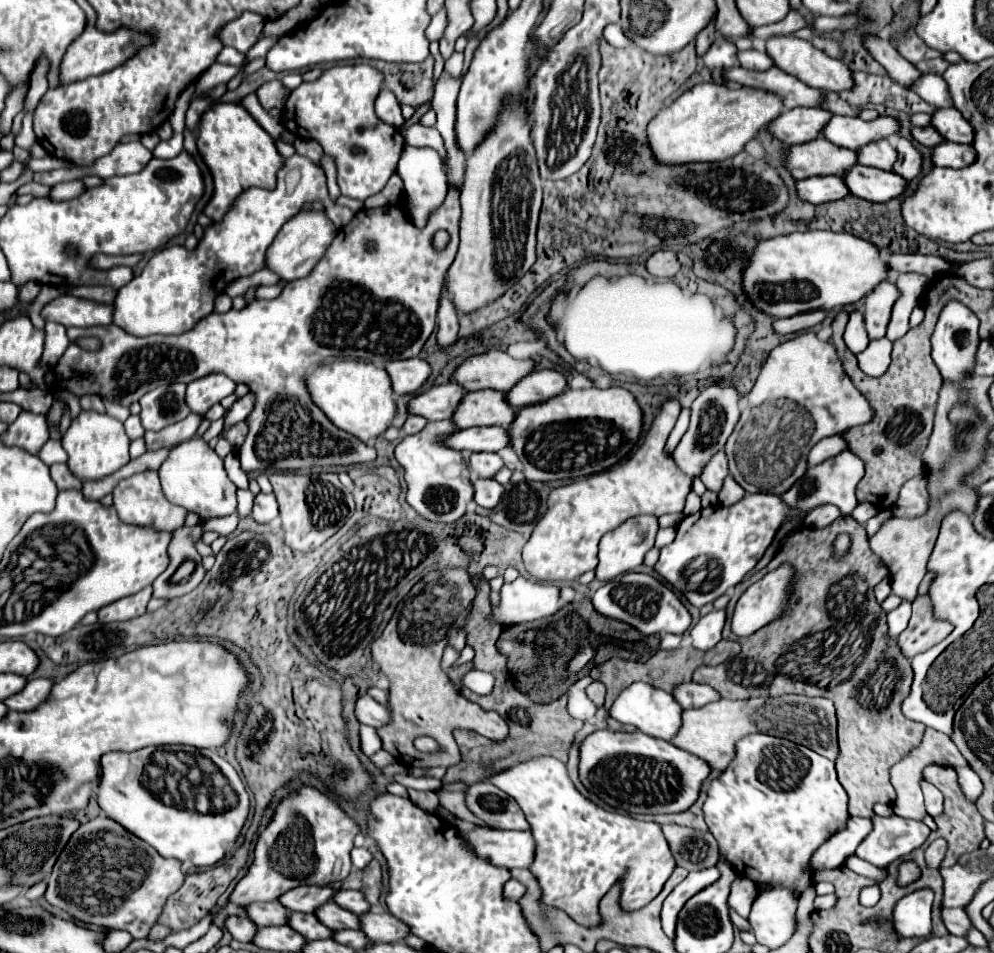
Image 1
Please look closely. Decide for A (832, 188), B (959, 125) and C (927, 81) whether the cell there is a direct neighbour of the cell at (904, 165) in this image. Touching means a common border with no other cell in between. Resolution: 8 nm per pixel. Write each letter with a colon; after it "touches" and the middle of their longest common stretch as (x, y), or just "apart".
A: apart
B: apart
C: apart

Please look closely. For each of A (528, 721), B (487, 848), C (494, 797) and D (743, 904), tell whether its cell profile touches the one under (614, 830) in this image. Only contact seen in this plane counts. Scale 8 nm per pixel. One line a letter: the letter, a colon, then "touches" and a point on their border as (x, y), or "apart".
A: touches (523, 762)
B: touches (535, 848)
C: touches (513, 799)
D: apart

